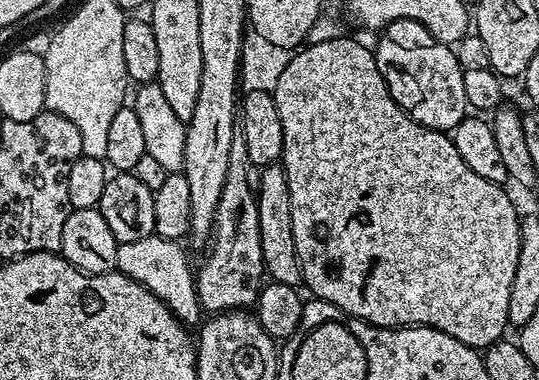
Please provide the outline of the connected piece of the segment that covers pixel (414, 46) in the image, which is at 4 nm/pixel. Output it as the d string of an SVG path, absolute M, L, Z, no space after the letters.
M419 29L418 42L405 42L402 38L382 38L378 46L373 47L374 59L380 68L380 72L386 81L388 92L396 100L398 107L412 120L416 120L421 126L427 126L433 130L453 132L456 124L467 117L468 103L464 92L464 66L458 63L458 58L453 54L451 47L445 42L435 42L427 30Z

